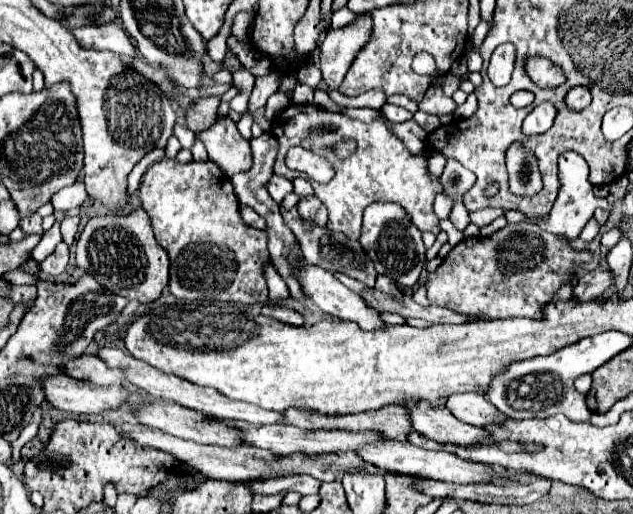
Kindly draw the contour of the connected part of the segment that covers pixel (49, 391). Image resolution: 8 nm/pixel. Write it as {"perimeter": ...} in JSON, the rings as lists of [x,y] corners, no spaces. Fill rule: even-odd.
{"perimeter":[[[64,374],[48,376],[42,382],[44,400],[64,412],[94,414],[118,408],[130,396],[122,386],[96,386]]]}

